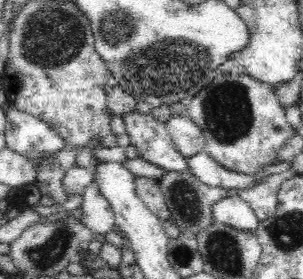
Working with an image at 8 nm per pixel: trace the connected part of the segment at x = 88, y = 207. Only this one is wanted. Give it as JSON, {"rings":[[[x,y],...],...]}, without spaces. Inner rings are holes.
{"rings":[[[92,180],[83,191],[80,220],[96,235],[105,235],[115,225],[115,213],[108,200],[98,191],[96,181]]]}

